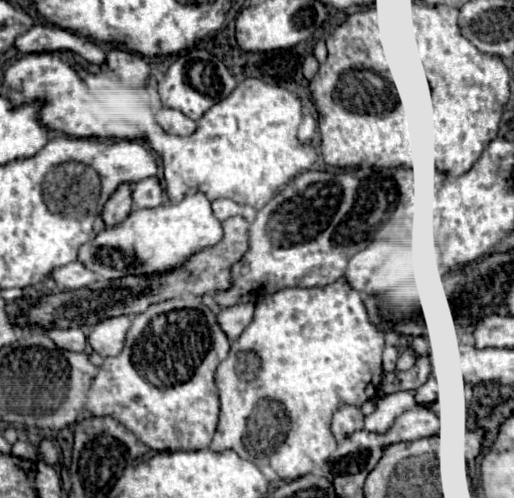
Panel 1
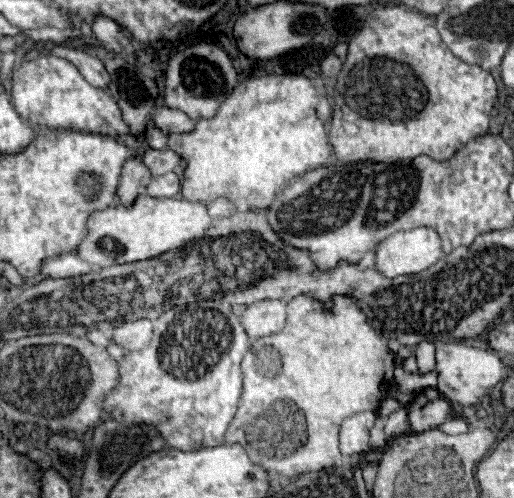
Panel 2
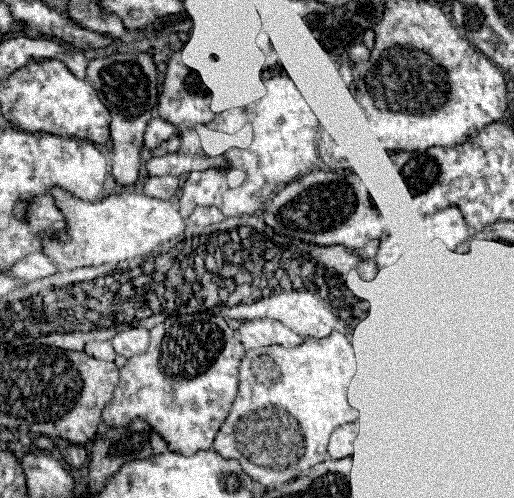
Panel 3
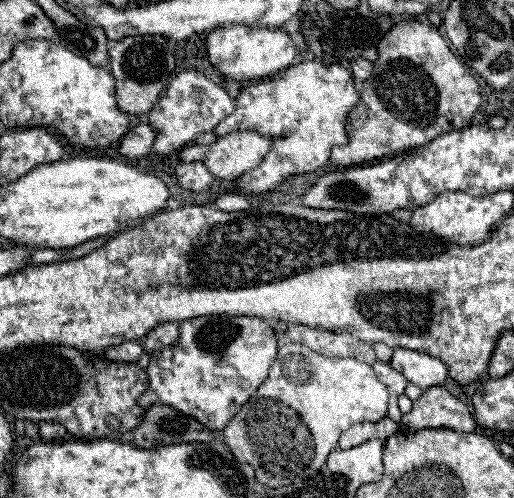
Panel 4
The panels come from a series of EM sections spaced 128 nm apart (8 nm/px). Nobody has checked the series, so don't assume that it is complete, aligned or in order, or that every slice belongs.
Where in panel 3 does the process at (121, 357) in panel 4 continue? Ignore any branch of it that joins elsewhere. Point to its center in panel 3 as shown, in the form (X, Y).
(103, 350)

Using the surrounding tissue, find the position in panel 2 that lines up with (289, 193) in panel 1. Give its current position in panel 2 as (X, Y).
(299, 191)

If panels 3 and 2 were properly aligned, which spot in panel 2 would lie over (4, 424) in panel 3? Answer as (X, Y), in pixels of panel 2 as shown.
(14, 418)

